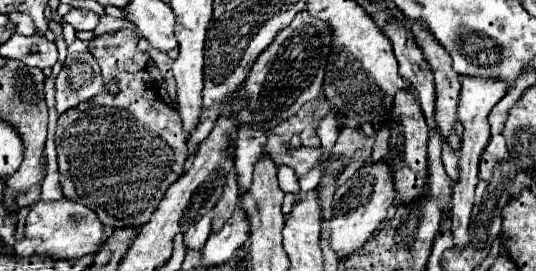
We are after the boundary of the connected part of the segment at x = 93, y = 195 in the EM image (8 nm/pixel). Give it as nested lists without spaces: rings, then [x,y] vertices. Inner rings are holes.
[[[131,29],[93,37],[89,51],[101,67],[103,83],[115,79],[119,93],[103,91],[57,119],[55,145],[65,197],[87,205],[113,229],[145,225],[165,189],[183,175],[189,157],[181,117],[157,93],[159,87],[147,71],[149,53],[137,49],[137,39]],[[155,183],[159,183],[157,191]]]

